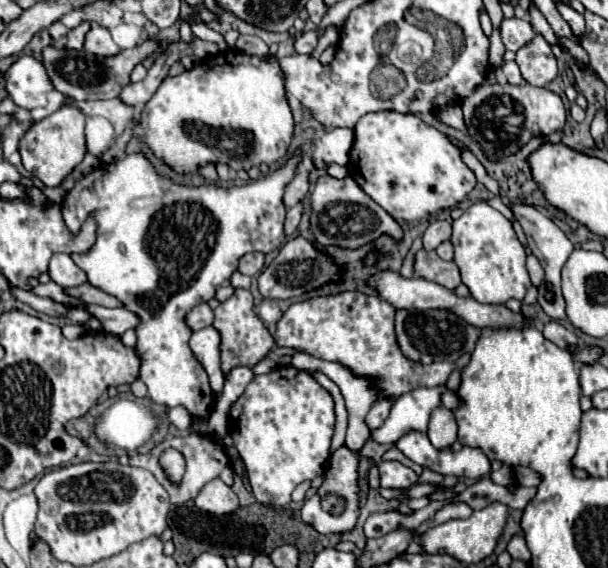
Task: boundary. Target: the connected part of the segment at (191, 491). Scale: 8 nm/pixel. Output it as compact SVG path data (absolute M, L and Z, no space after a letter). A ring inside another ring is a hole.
M190 434L190 436L186 436L186 438L180 438L180 436L178 436L178 438L164 440L164 442L160 442L158 446L154 446L148 454L136 454L136 456L132 456L132 458L130 458L130 464L150 470L150 472L156 476L156 480L166 488L166 492L168 492L172 504L184 504L184 502L188 502L188 500L194 500L194 498L198 496L198 490L200 490L206 482L210 482L210 480L214 480L214 478L220 478L220 480L226 482L228 486L232 486L232 478L234 478L234 470L232 470L232 466L230 466L230 460L228 460L226 452L222 450L220 444L216 444L216 442L214 442L210 436L206 436L206 434ZM168 444L170 444L172 448L176 448L178 452L182 452L184 458L186 458L186 462L188 462L188 468L186 468L186 474L184 474L184 480L182 480L180 486L174 486L174 484L166 478L166 474L162 472L162 468L160 468L160 464L158 464L158 456L164 452L164 448L168 448Z

